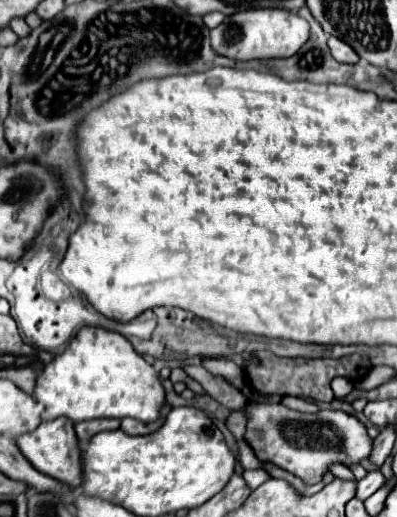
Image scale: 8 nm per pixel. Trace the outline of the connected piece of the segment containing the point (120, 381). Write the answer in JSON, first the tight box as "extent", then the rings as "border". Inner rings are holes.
{"extent":[32,327,164,423],"border":[[[82,327],[66,349],[42,369],[32,397],[44,407],[44,421],[54,417],[68,417],[74,423],[100,417],[134,417],[150,423],[158,419],[164,387],[154,367],[134,351],[126,337],[102,327]]]}

